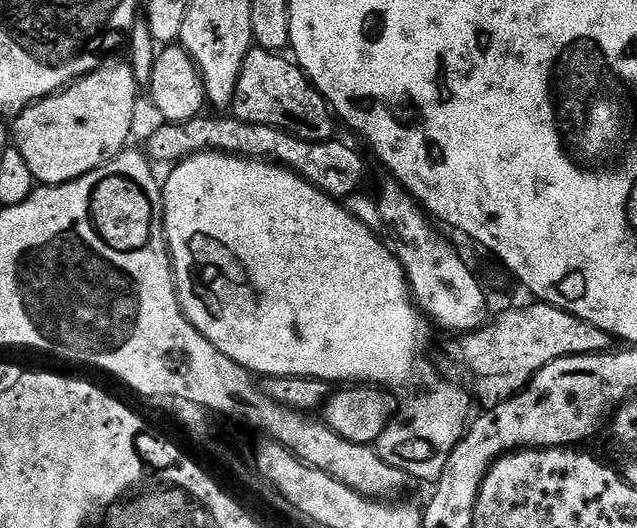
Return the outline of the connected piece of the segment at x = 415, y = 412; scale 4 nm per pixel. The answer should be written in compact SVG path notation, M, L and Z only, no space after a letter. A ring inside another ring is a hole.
M198 153L178 162L175 169L162 182L163 190L163 231L167 234L167 251L171 255L171 268L175 271L175 290L183 313L201 331L203 337L209 339L229 359L233 359L241 368L263 377L352 377L352 382L366 383L371 387L382 387L384 390L407 389L407 402L398 406L392 416L391 424L375 441L374 448L389 463L389 467L397 467L408 478L434 483L445 471L445 463L449 463L449 455L457 447L469 425L467 417L467 401L469 397L462 388L440 379L438 376L427 377L423 374L423 365L415 361L427 349L428 322L418 305L411 300L411 289L407 286L407 276L403 264L395 257L390 248L383 246L379 237L374 237L372 226L361 223L336 198L325 195L320 189L314 189L305 179L289 169L270 161L237 157L233 153Z

